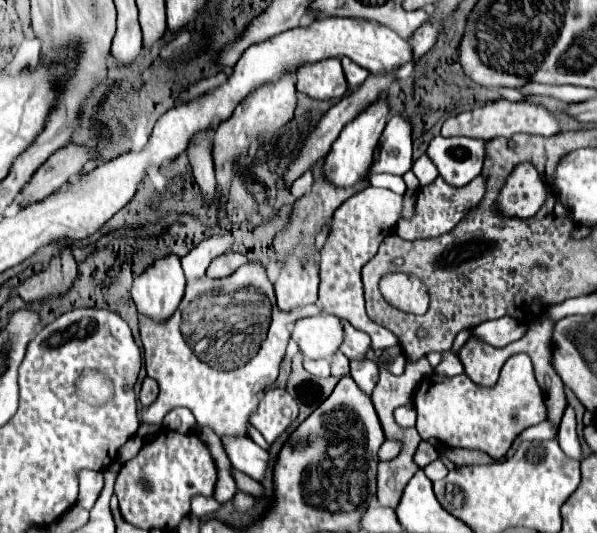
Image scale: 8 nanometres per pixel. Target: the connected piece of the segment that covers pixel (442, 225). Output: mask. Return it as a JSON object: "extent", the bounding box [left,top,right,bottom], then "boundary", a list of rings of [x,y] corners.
{"extent":[395,177,485,241],"boundary":[[[437,177],[431,185],[417,191],[417,215],[411,221],[405,221],[405,219],[399,221],[395,231],[397,231],[399,237],[403,237],[407,241],[439,237],[443,233],[449,233],[465,217],[465,213],[481,201],[483,193],[485,193],[485,179],[483,177],[475,177],[465,187],[447,185],[441,177]]]}

